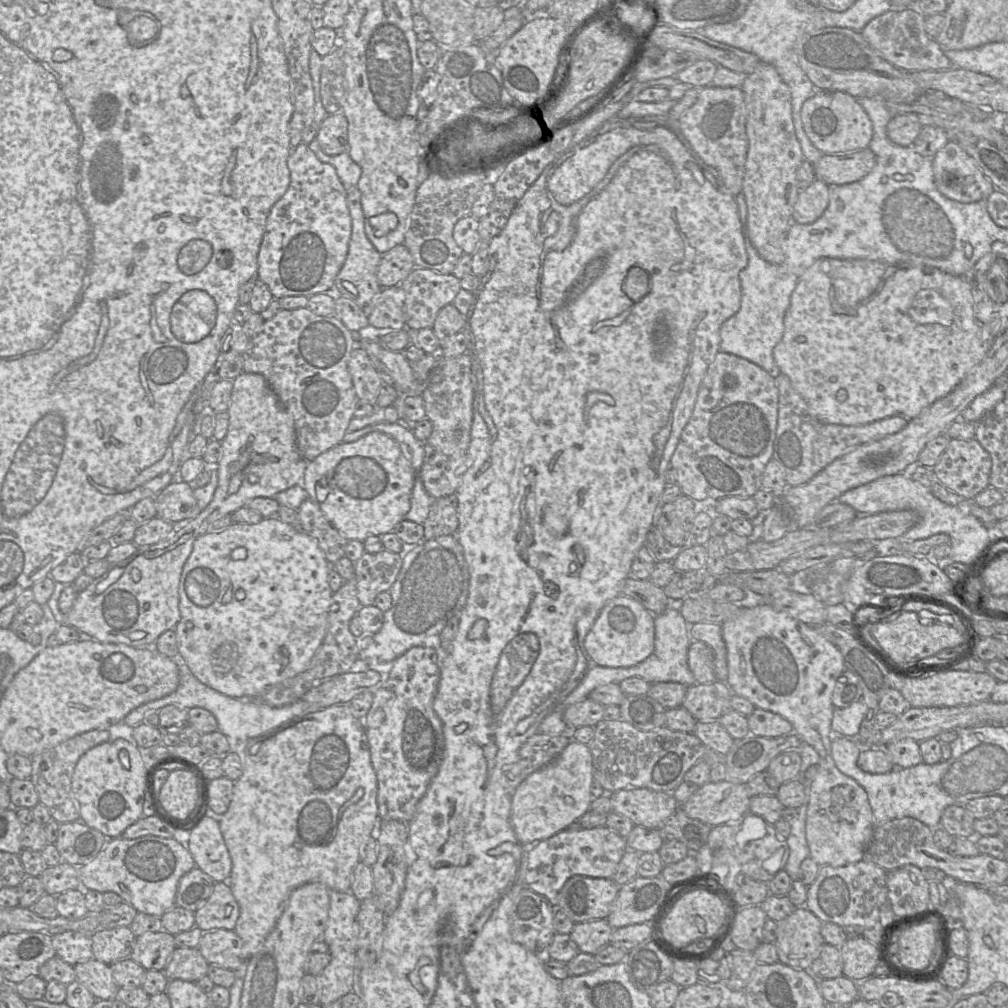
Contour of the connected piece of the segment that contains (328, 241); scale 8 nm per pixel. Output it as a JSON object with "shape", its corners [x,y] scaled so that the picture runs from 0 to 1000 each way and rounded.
{"shape":[[[298,142],[285,159],[288,183],[284,191],[271,203],[264,220],[256,251],[255,275],[262,280],[272,297],[284,294],[310,294],[321,291],[330,283],[345,252],[349,218],[344,204],[344,188],[333,169],[318,161],[307,144]]]}

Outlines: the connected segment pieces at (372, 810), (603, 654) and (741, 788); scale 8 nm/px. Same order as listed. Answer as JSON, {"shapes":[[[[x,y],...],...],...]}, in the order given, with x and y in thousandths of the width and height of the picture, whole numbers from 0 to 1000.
{"shapes":[[[[345,697],[317,703],[299,712],[294,712],[265,728],[247,733],[245,744],[243,743],[242,749],[240,749],[239,759],[240,769],[232,776],[230,794],[225,805],[217,810],[217,819],[230,854],[230,863],[224,875],[227,877],[238,902],[231,923],[241,934],[242,950],[248,951],[273,920],[289,886],[294,881],[306,876],[318,876],[327,884],[347,884],[350,863],[357,854],[357,840],[365,830],[372,828],[377,813],[374,799],[374,772],[367,753],[360,714],[349,708]]],[[[614,590],[594,607],[579,634],[580,646],[588,660],[627,662],[639,656],[649,646],[650,610],[633,596]]],[[[716,774],[694,780],[674,804],[706,820],[729,814],[743,805],[746,790],[740,777]]]]}

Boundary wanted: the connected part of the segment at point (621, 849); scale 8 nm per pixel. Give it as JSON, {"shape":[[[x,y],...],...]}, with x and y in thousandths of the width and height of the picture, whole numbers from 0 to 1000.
{"shape":[[[601,819],[588,822],[563,821],[522,841],[519,877],[548,897],[561,875],[568,869],[605,872],[621,844],[621,831]]]}

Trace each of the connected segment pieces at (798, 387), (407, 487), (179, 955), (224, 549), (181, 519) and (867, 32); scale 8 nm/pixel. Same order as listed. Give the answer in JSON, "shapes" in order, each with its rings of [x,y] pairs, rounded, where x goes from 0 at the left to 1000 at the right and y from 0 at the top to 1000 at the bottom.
{"shapes":[[[[813,256],[796,272],[785,293],[777,333],[767,347],[769,361],[772,368],[783,375],[788,386],[799,397],[803,411],[812,418],[842,423],[857,422],[885,413],[904,417],[929,397],[941,391],[972,360],[987,337],[980,323],[967,314],[966,282],[964,268],[947,274],[902,261],[882,263],[861,257]]],[[[368,429],[353,438],[338,438],[306,457],[300,481],[326,518],[344,536],[361,537],[365,533],[389,528],[405,509],[412,476],[412,465],[398,442],[386,432]]],[[[175,940],[165,959],[160,962],[166,971],[179,971],[193,974],[201,970],[208,956],[200,948],[196,940]]],[[[261,514],[257,519],[230,519],[222,526],[205,528],[197,532],[186,555],[178,578],[178,603],[180,613],[173,623],[178,642],[178,656],[184,659],[190,669],[206,682],[231,692],[255,692],[265,683],[302,667],[319,638],[324,621],[325,608],[329,598],[330,586],[326,580],[326,567],[329,562],[322,554],[315,537],[293,525],[289,520],[276,514]]],[[[174,475],[154,493],[156,513],[178,521],[191,515],[200,507],[188,479]]],[[[900,8],[886,10],[865,19],[854,33],[862,45],[880,62],[890,67],[903,71],[933,70],[944,68],[942,59],[929,39],[921,36],[918,30],[918,19],[910,11]]]]}

